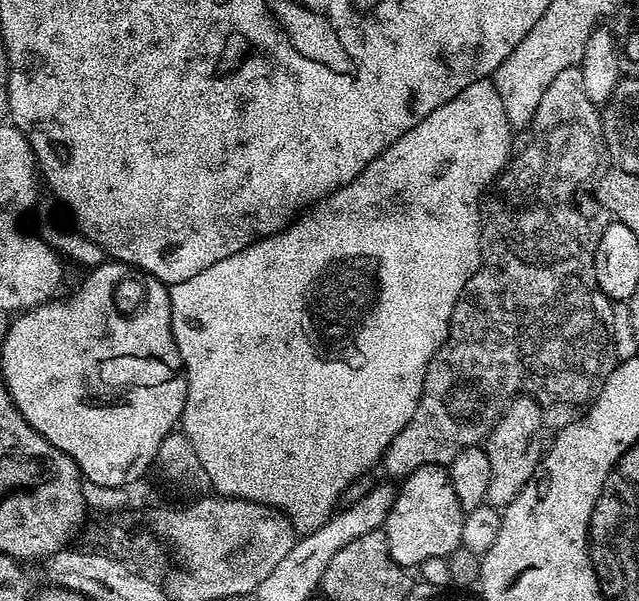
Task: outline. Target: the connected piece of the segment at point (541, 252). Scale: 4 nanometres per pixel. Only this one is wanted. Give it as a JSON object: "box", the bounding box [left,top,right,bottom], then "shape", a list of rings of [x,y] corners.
{"box":[381,66,617,479],"shape":[[[574,66],[565,68],[565,72],[557,72],[557,77],[550,82],[549,88],[545,88],[545,96],[541,96],[541,104],[537,108],[533,120],[520,133],[523,135],[520,138],[518,135],[514,139],[514,149],[512,149],[511,157],[507,159],[507,166],[495,179],[486,197],[482,199],[479,208],[479,247],[483,260],[479,263],[479,271],[468,280],[467,287],[461,292],[461,296],[453,308],[446,340],[433,356],[433,360],[429,360],[429,368],[425,372],[423,381],[421,400],[417,404],[417,412],[413,412],[413,420],[409,420],[409,424],[405,424],[405,428],[401,428],[401,432],[397,432],[397,436],[389,444],[387,451],[383,453],[381,470],[388,474],[386,476],[388,479],[407,479],[414,470],[422,466],[446,467],[453,460],[453,456],[457,456],[457,452],[470,446],[480,445],[491,433],[491,427],[495,425],[499,415],[503,413],[503,407],[509,396],[516,392],[526,392],[528,395],[535,396],[538,395],[538,390],[543,390],[541,405],[544,423],[548,427],[555,426],[554,428],[567,426],[594,402],[607,377],[615,371],[617,357],[613,340],[613,303],[610,298],[605,296],[605,292],[601,292],[595,271],[597,240],[601,240],[601,232],[605,232],[609,215],[597,200],[571,202],[575,198],[575,193],[582,188],[583,177],[586,176],[587,170],[597,169],[596,171],[598,171],[600,169],[599,154],[601,158],[602,132],[601,110],[597,103],[589,100],[589,96],[585,96],[582,69],[579,66]]]}

